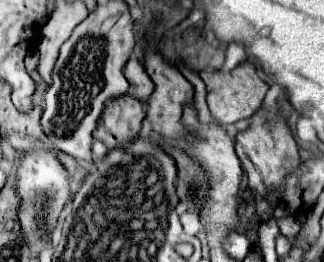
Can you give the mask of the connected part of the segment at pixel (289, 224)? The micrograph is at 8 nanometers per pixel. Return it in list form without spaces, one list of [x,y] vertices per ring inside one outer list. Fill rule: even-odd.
[[[285,216],[285,218],[279,218],[279,220],[277,220],[277,224],[279,224],[281,234],[283,234],[283,236],[287,236],[287,238],[293,238],[293,236],[299,232],[299,222],[297,222],[297,218]]]

